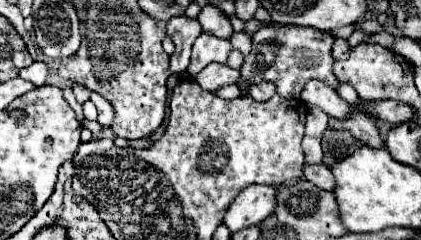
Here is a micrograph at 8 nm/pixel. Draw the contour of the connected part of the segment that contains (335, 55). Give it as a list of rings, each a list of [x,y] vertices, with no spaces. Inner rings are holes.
[[[336,39],[332,45],[332,59],[340,61],[340,59],[348,59],[348,55],[350,55],[350,49],[346,39]]]

